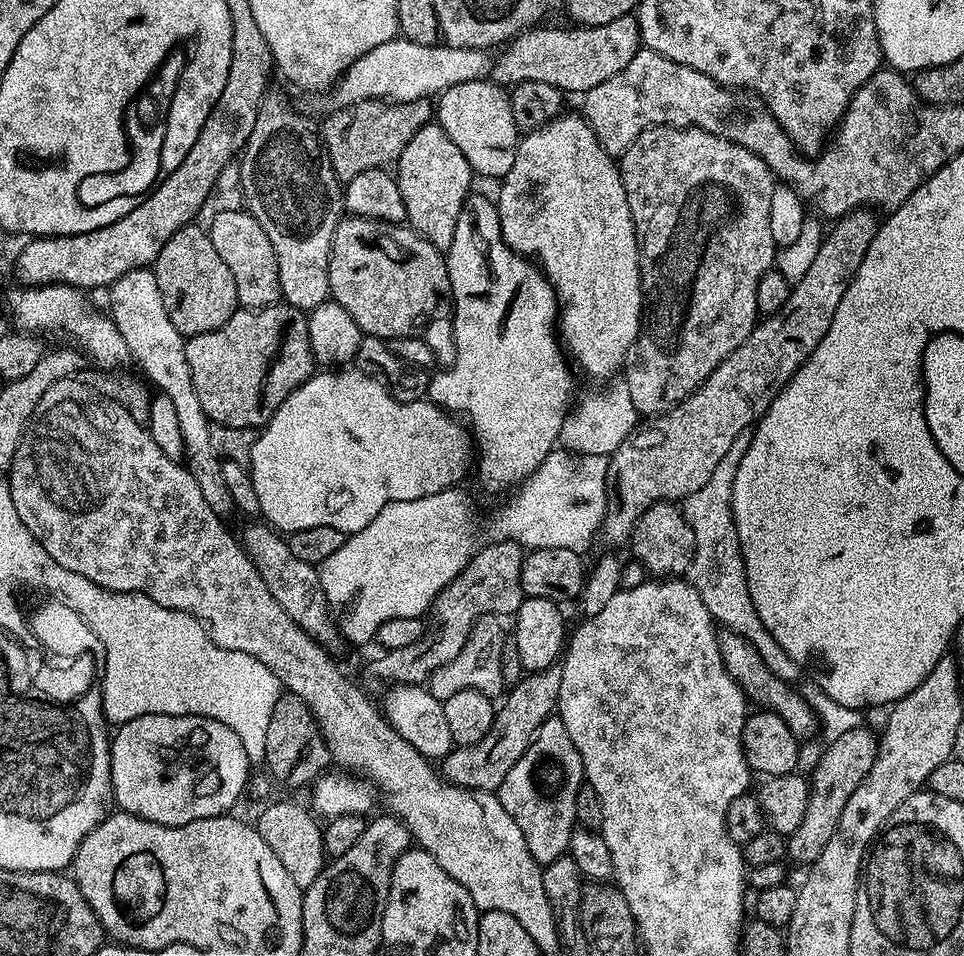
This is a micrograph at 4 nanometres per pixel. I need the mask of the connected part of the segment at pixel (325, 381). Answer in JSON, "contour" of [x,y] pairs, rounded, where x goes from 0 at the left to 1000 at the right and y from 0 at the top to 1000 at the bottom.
{"contour":[[[332,387],[321,393],[320,399],[304,408],[297,416],[297,421],[293,421],[293,425],[288,425],[288,429],[278,438],[278,442],[269,449],[259,482],[261,503],[268,517],[270,540],[291,559],[318,554],[322,550],[346,550],[346,554],[358,559],[370,556],[376,554],[376,550],[384,550],[384,546],[388,546],[388,542],[392,542],[392,538],[405,525],[425,525],[429,521],[462,515],[464,510],[473,510],[476,502],[484,496],[485,488],[489,485],[491,488],[491,453],[472,434],[462,431],[443,416],[420,423],[413,421],[393,397],[384,395],[378,389],[359,388],[361,387]]]}

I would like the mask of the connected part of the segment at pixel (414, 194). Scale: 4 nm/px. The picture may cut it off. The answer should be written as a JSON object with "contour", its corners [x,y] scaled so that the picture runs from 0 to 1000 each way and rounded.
{"contour":[[[445,128],[429,140],[409,168],[409,183],[413,199],[417,199],[417,211],[421,211],[422,233],[442,253],[464,262],[471,253],[471,236],[475,236],[475,224],[491,200],[492,181],[488,169],[471,153],[467,140],[454,128]]]}

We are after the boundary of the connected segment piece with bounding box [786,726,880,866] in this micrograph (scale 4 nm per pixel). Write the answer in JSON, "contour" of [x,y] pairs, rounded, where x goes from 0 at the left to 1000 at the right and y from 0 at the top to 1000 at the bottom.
{"contour":[[[893,759],[873,768],[873,772],[863,774],[859,783],[851,791],[846,804],[840,811],[840,823],[838,825],[838,838],[836,839],[836,851],[832,851],[832,861],[828,868],[824,868],[815,879],[815,895],[820,901],[833,906],[841,906],[857,889],[857,881],[861,881],[865,868],[869,868],[869,856],[873,856],[873,847],[878,839],[882,839],[882,831],[890,826],[894,814],[907,801],[907,793],[913,775],[910,767],[904,766],[899,759]]]}

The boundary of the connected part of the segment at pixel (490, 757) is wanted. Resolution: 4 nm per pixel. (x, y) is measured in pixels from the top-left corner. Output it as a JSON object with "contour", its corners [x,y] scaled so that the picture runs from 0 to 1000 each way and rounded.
{"contour":[[[579,695],[567,698],[566,701],[549,704],[537,711],[524,727],[526,730],[523,736],[520,735],[516,742],[513,753],[503,772],[494,778],[476,779],[461,792],[456,799],[460,815],[481,824],[500,825],[501,828],[518,827],[529,802],[549,782],[562,755],[576,746],[582,718],[583,703]]]}

